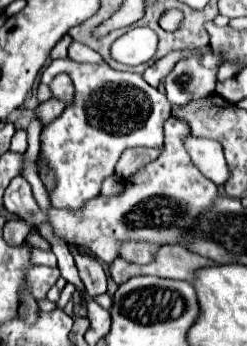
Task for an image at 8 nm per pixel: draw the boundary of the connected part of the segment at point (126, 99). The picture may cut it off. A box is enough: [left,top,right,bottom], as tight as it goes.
[41,59,171,211]

